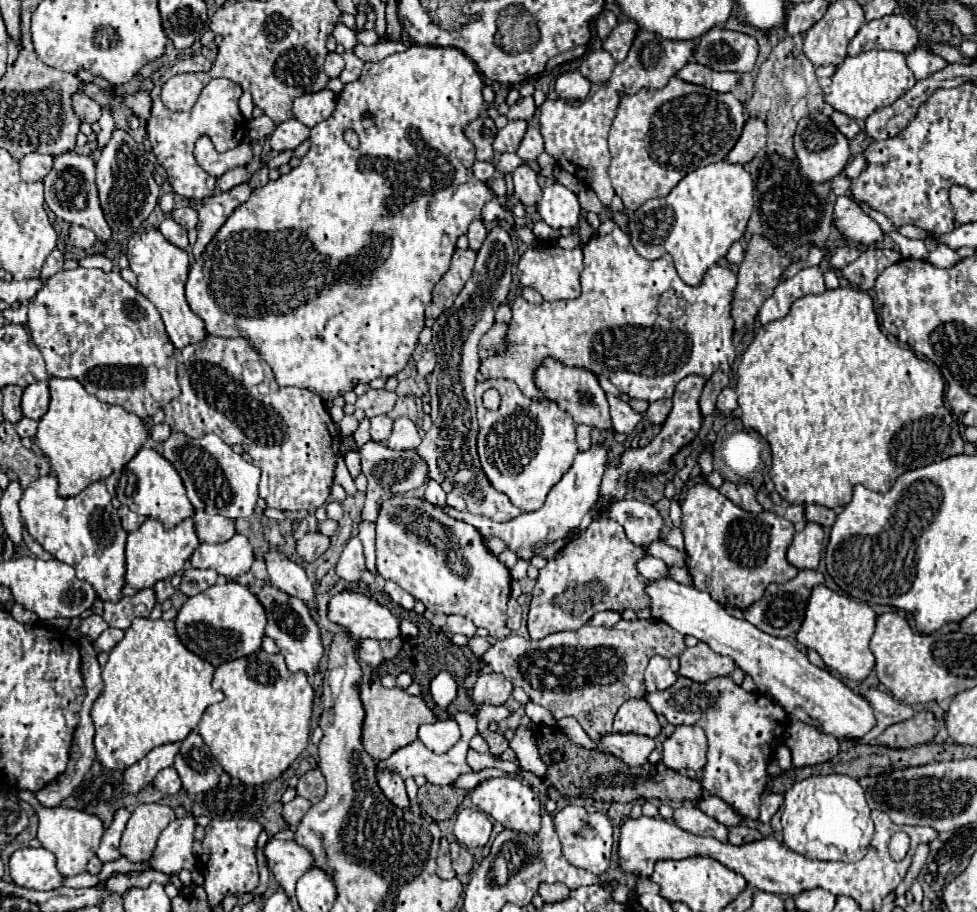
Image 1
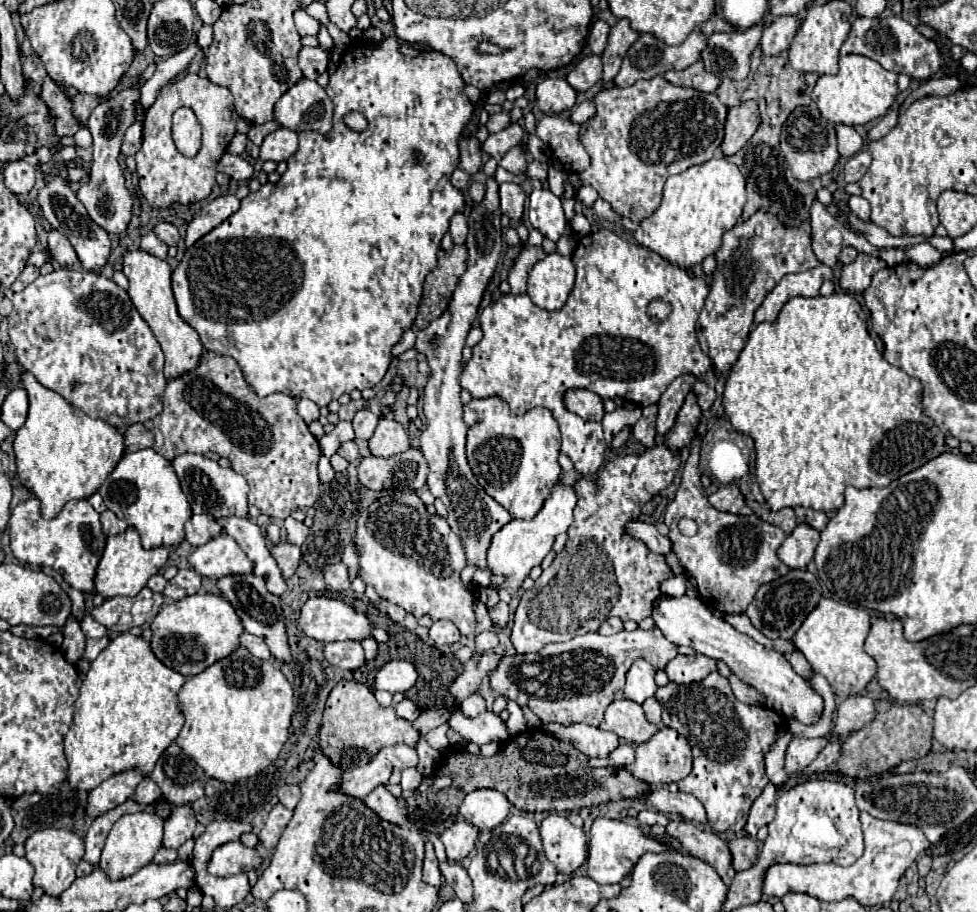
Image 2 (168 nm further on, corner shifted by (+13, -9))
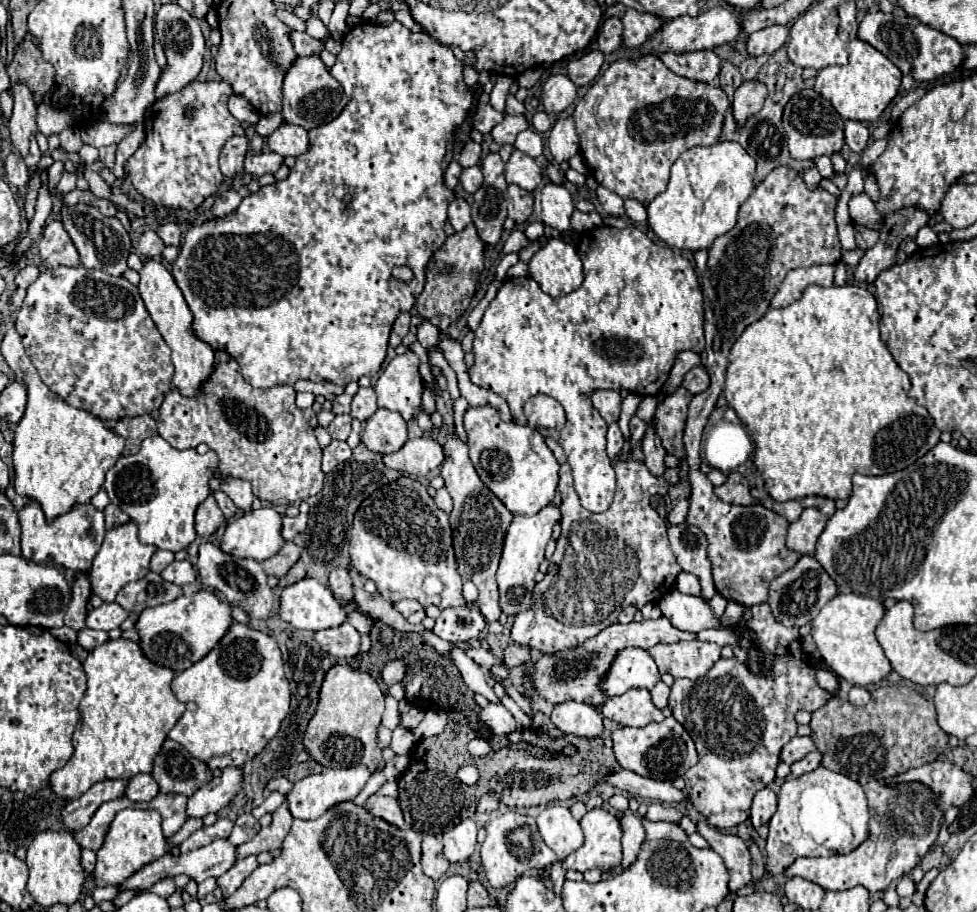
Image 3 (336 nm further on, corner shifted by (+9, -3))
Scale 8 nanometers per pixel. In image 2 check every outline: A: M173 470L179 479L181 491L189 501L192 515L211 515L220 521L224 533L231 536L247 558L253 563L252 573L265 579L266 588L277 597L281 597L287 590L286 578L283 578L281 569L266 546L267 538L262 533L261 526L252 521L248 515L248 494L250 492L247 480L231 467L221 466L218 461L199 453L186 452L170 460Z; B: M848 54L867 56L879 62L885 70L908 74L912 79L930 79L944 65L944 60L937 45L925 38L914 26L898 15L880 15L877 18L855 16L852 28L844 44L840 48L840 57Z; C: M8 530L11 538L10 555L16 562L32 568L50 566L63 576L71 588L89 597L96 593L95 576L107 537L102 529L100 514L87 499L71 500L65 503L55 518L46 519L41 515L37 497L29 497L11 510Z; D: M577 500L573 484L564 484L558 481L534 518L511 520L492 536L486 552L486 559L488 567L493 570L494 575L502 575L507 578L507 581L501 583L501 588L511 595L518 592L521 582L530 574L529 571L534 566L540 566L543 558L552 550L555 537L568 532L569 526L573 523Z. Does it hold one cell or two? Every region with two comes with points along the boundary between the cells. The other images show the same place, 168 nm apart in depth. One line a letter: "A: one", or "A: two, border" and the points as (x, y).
A: two, border (246, 517), (225, 516), (220, 520)
B: one
C: one
D: one

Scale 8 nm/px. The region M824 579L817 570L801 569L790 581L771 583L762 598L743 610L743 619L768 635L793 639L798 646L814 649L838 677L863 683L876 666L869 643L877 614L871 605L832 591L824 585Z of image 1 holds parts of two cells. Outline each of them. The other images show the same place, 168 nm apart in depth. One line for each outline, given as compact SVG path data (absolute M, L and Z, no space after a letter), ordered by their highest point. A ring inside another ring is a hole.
M801 569L796 577L785 581L784 583L771 583L767 585L764 596L755 601L744 611L746 621L755 625L756 628L768 635L774 637L794 639L795 634L799 631L808 606L811 592L817 585L824 584L824 575L814 569Z
M824 584L817 585L811 592L804 622L793 641L798 646L817 651L827 668L838 677L863 683L876 666L876 658L869 647L875 631L876 615L871 605L838 594Z

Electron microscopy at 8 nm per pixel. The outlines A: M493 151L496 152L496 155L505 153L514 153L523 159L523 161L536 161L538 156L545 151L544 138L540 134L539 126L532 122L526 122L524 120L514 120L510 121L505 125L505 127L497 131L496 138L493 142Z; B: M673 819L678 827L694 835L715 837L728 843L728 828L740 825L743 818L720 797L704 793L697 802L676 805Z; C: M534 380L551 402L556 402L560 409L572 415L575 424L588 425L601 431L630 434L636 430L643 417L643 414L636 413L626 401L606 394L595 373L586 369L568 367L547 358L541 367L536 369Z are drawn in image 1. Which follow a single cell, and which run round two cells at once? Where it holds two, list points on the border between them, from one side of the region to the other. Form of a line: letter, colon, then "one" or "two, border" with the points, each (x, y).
A: two, border (530, 123), (526, 127), (515, 151)
B: two, border (695, 802), (703, 812), (715, 818), (727, 828)
C: two, border (607, 394), (608, 413), (611, 418), (613, 431)

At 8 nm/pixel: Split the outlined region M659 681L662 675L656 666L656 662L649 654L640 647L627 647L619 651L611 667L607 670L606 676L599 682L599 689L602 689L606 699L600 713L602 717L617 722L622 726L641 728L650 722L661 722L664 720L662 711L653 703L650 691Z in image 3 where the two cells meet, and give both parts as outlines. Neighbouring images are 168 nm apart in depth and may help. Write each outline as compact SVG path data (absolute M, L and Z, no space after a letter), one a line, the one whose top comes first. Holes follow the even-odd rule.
M627 647L615 656L598 685L604 696L613 697L631 688L647 688L651 691L659 681L662 681L662 675L644 648Z
M631 688L620 696L606 697L599 708L602 717L622 726L641 728L650 722L664 720L647 688Z

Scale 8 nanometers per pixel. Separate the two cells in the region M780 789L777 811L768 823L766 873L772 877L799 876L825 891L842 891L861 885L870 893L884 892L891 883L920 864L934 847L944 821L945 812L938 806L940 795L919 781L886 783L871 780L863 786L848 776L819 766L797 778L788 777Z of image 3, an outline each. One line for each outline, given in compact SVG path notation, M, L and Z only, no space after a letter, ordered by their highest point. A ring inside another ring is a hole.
M819 766L797 778L788 777L780 789L777 794L777 811L769 820L769 836L766 836L766 873L770 876L783 876L796 858L849 854L871 837L868 827L870 818L868 800L865 797L864 787L848 776Z
M871 780L863 787L868 800L871 837L849 854L796 858L785 870L784 878L799 876L825 891L842 891L861 885L868 892L877 893L884 892L891 883L911 873L920 864L934 847L944 821L945 812L938 806L940 795L919 781L886 783Z

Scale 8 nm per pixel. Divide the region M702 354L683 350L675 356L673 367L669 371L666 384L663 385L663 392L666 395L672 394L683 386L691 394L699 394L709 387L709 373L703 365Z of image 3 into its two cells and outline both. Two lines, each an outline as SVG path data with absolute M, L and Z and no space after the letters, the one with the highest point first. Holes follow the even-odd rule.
M683 350L675 356L673 367L669 371L666 384L663 385L663 392L666 395L672 394L682 386L682 380L687 372L695 366L702 365L704 358L702 354L692 352L691 350Z
M703 364L691 368L682 380L682 386L687 388L687 391L691 392L693 395L707 390L709 383L709 373L706 368L704 368Z

